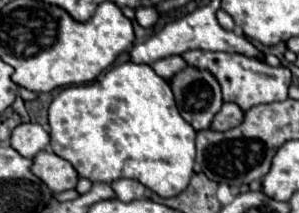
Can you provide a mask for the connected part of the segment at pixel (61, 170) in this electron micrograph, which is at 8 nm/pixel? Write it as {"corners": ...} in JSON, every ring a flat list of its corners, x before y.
{"corners":[[41,151,33,159,33,173,47,183,53,193,61,193,67,189,75,189,79,175,75,167,55,155,53,151]]}

